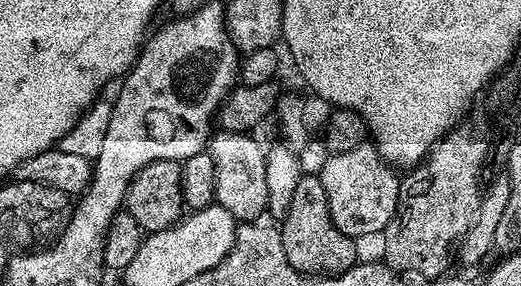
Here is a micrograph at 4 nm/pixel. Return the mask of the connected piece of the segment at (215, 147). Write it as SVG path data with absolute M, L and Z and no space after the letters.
M218 129L210 135L207 152L212 156L212 162L216 168L216 196L214 201L227 208L239 222L254 221L260 213L263 214L269 205L267 200L267 172L266 160L268 158L265 148L253 138L254 135L233 133L230 130Z

